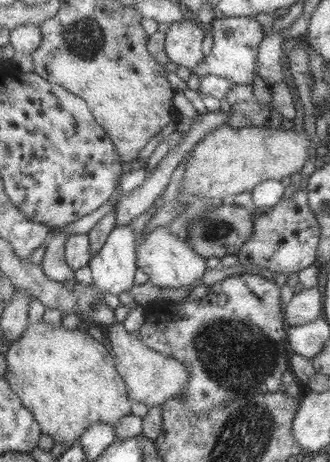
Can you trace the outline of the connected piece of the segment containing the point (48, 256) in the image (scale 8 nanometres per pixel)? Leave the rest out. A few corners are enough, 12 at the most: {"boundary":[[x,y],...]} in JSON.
{"boundary":[[55,232],[39,266],[48,279],[64,284],[75,279],[66,263],[71,235]]}

